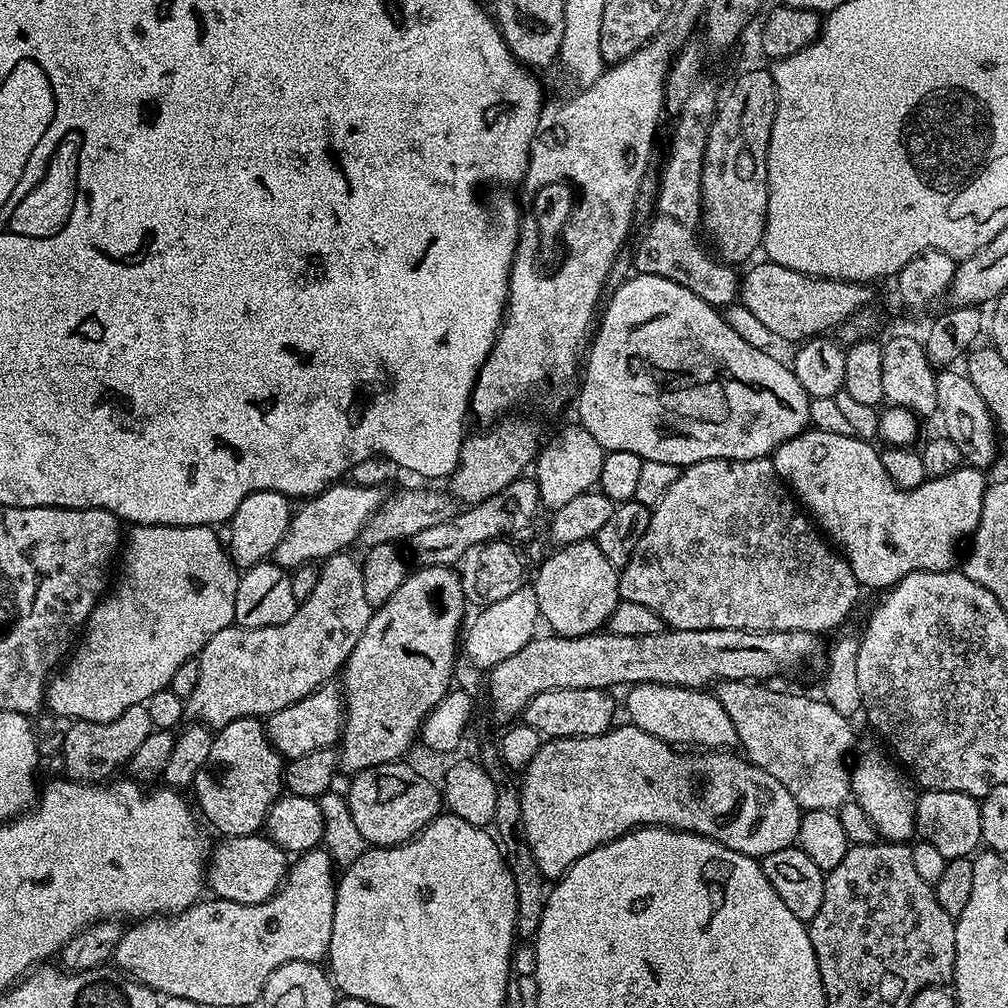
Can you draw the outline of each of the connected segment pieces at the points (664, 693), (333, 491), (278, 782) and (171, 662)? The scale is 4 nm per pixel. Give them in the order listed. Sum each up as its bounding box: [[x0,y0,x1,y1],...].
[[627,684,737,750],[271,482,385,570],[194,716,285,837],[47,524,240,722]]

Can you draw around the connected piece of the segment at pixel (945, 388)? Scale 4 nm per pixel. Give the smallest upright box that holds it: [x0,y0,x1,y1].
[936,370,998,470]

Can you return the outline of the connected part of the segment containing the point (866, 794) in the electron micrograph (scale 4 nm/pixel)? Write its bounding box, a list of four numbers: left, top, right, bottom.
[850,752,918,843]

